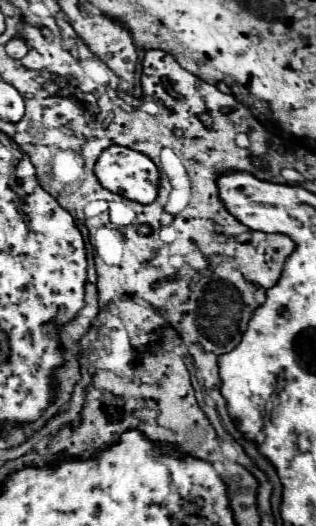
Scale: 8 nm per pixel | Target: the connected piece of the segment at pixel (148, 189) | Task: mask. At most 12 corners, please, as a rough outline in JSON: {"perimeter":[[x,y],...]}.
{"perimeter":[[108,147],[96,161],[100,185],[152,203],[158,169],[138,151]]}

